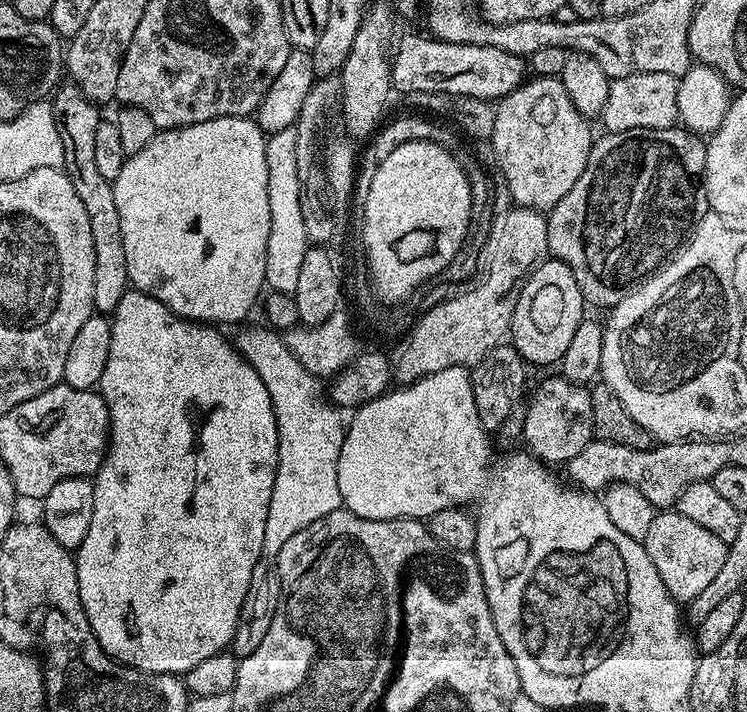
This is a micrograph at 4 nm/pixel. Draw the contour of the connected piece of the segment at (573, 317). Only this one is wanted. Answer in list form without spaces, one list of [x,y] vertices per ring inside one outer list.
[[[549,258],[543,264],[539,264],[534,269],[531,276],[524,284],[524,289],[520,291],[520,297],[516,302],[528,302],[530,296],[550,296],[550,306],[538,316],[538,320],[530,326],[528,320],[512,320],[510,329],[510,343],[518,350],[518,354],[529,365],[552,364],[559,365],[562,354],[566,354],[566,346],[570,346],[570,338],[574,338],[574,330],[586,318],[586,301],[570,266],[566,266],[562,261]]]

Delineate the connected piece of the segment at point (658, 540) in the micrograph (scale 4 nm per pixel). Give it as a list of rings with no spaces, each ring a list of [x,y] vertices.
[[[675,510],[657,511],[642,543],[646,554],[650,554],[650,562],[654,562],[654,570],[658,570],[658,578],[662,578],[666,590],[677,602],[698,598],[698,594],[714,582],[718,570],[722,570],[722,562],[726,562],[728,553],[728,544],[718,538],[718,534],[710,534],[706,526],[690,522],[690,518]]]

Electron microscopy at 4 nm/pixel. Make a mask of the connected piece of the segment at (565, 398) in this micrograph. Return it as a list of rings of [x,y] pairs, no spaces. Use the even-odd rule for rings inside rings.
[[[553,374],[549,380],[544,380],[536,388],[536,393],[527,401],[528,408],[524,412],[524,431],[527,451],[537,460],[543,460],[550,466],[567,465],[594,439],[592,423],[592,393],[585,385],[570,382],[565,376]]]

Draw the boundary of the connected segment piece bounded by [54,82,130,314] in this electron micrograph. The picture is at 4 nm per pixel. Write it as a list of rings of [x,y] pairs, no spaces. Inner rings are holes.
[[[64,82],[55,89],[54,92],[54,108],[58,116],[58,123],[60,125],[60,137],[62,138],[62,150],[64,151],[64,166],[63,172],[70,178],[70,182],[74,186],[74,190],[78,194],[78,198],[82,201],[82,206],[86,206],[86,218],[90,218],[90,238],[94,238],[94,298],[92,299],[93,309],[100,314],[111,314],[118,306],[118,302],[122,300],[122,294],[129,291],[130,285],[128,283],[128,275],[126,274],[126,249],[122,247],[122,221],[118,218],[118,206],[114,202],[114,190],[112,189],[112,181],[102,178],[102,173],[98,170],[94,159],[94,134],[98,130],[102,119],[101,109],[93,104],[91,100],[87,100],[82,94],[82,90],[78,90],[78,86],[71,82]]]

